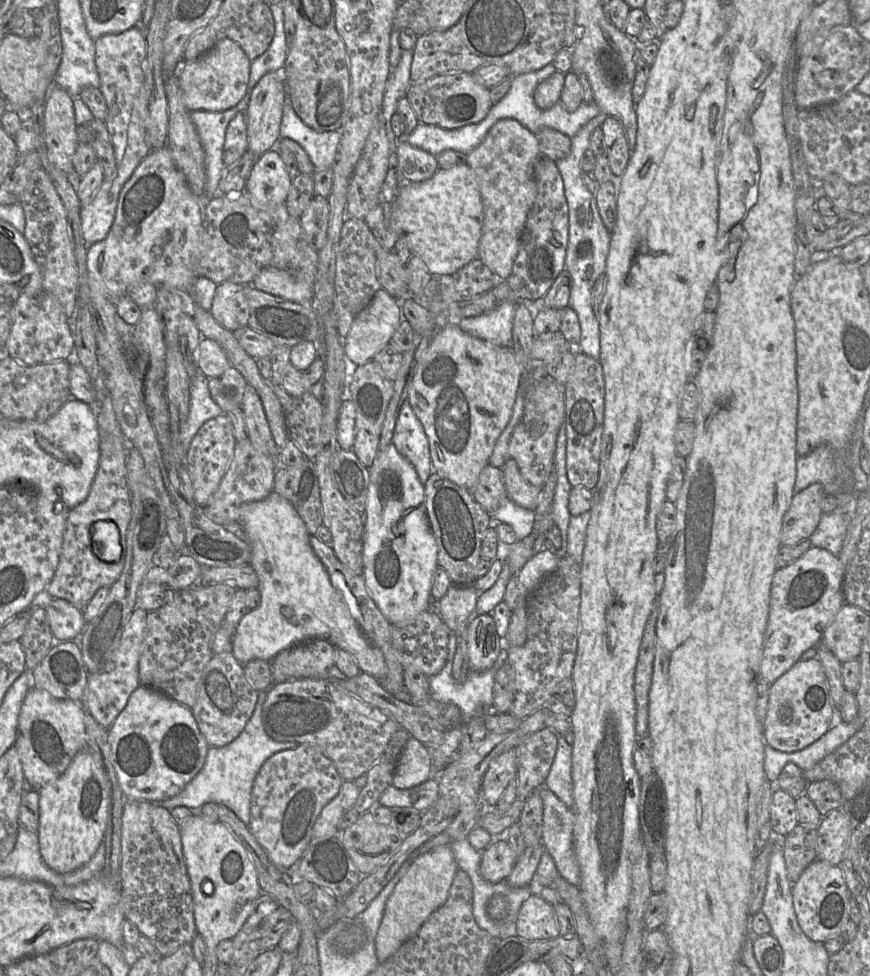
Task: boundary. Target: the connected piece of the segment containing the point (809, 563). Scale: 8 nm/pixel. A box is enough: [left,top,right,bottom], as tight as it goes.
[760,546,847,684]

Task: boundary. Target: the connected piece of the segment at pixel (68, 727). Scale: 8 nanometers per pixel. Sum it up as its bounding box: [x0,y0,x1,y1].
[14,687,87,790]

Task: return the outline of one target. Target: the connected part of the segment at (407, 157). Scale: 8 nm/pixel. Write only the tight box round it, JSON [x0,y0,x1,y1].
[397,140,439,182]

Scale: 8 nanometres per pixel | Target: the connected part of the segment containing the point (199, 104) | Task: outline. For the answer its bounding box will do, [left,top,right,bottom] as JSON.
[178,38,250,112]

